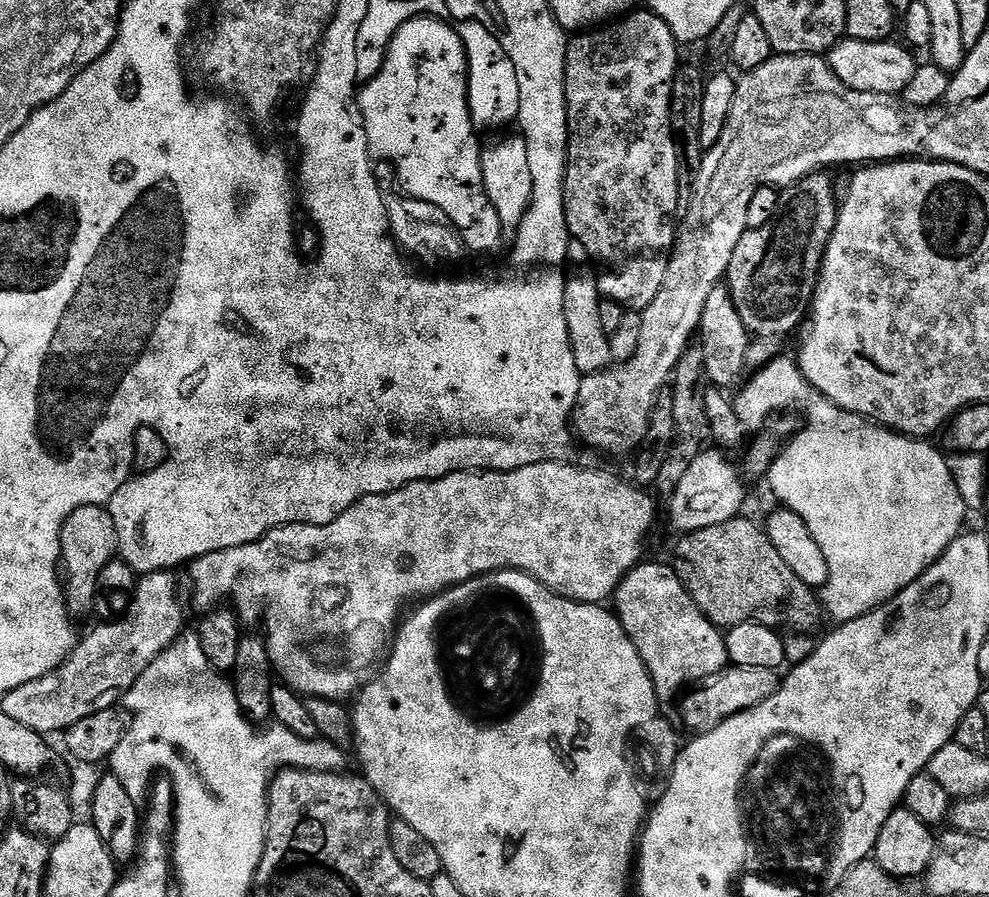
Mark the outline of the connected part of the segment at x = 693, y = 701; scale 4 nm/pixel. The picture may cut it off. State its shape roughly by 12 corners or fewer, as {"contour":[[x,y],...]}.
{"contour":[[729,666],[680,716],[689,733],[766,702],[781,683],[774,668]]}

